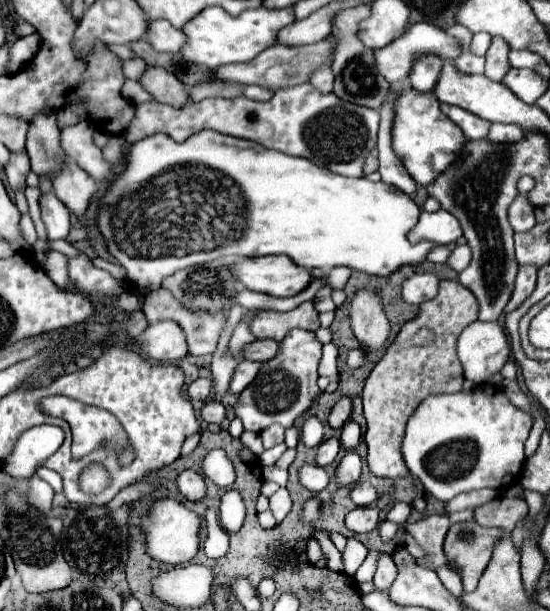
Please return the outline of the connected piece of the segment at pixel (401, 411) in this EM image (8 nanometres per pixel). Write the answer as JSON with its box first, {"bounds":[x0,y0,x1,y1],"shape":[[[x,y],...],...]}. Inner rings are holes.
{"bounds":[363,281,479,477],"shape":[[[441,281],[437,297],[421,303],[419,315],[401,327],[395,341],[387,347],[385,355],[367,377],[363,389],[363,407],[367,419],[365,441],[369,447],[367,463],[377,477],[409,475],[399,447],[405,437],[407,419],[415,407],[429,395],[461,391],[463,367],[457,357],[457,337],[467,325],[477,321],[477,315],[479,305],[475,295],[471,295],[457,281]],[[415,335],[425,337],[415,339]],[[415,343],[419,343],[419,347]]]}

